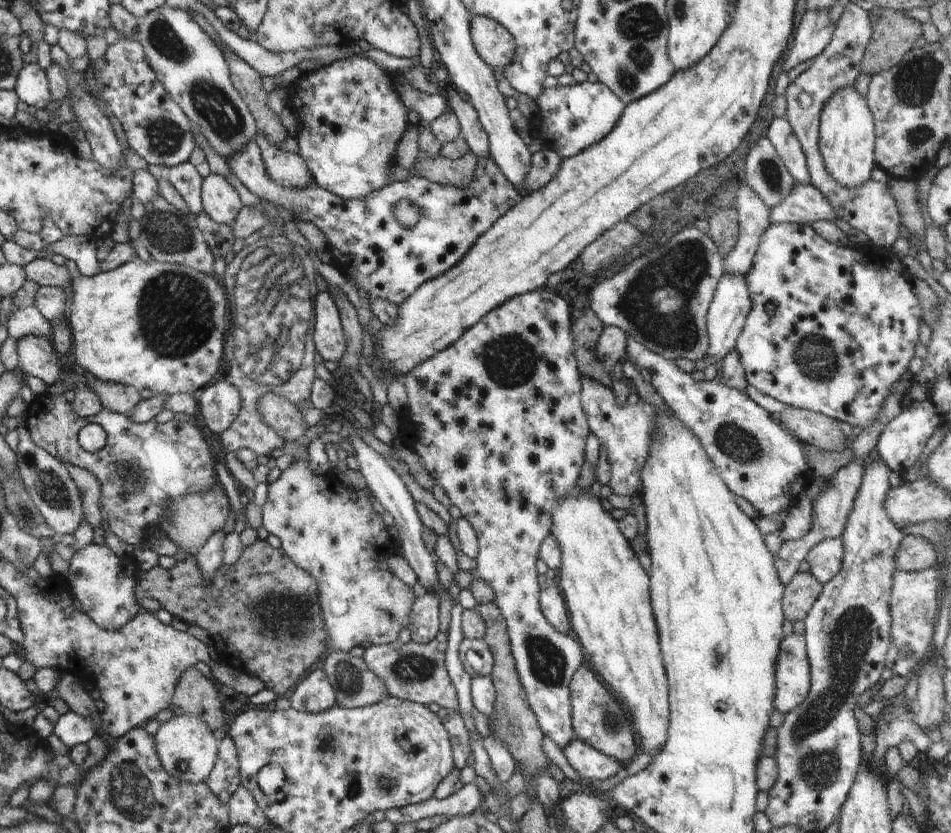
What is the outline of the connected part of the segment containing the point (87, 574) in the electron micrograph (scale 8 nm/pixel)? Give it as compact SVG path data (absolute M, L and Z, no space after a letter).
M92 543L77 550L70 560L66 582L82 604L83 612L104 631L121 630L143 610L136 602L135 587L138 581L125 574L120 558L106 545Z

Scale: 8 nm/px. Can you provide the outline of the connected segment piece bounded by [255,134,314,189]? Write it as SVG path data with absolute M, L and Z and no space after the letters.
M258 134L255 143L260 148L270 180L294 189L308 187L309 182L314 181L304 158L299 153L292 154L279 149L270 144L262 134Z

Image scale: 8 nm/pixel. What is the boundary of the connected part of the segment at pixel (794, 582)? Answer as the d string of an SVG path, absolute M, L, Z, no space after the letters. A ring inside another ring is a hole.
M798 572L784 585L781 601L784 619L792 623L804 620L822 590L823 585L811 573Z

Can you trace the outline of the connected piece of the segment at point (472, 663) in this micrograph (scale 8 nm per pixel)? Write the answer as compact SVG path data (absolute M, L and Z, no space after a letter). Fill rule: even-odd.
M465 638L460 644L459 654L462 666L472 677L489 678L491 676L495 663L490 648L484 643L484 640Z

